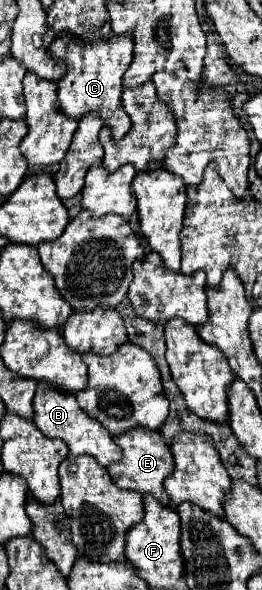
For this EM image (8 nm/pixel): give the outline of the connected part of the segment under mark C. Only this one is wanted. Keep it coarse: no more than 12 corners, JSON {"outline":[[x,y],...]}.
{"outline":[[56,37],[66,65],[58,105],[68,119],[98,113],[120,141],[130,131],[122,75],[132,39]]}

